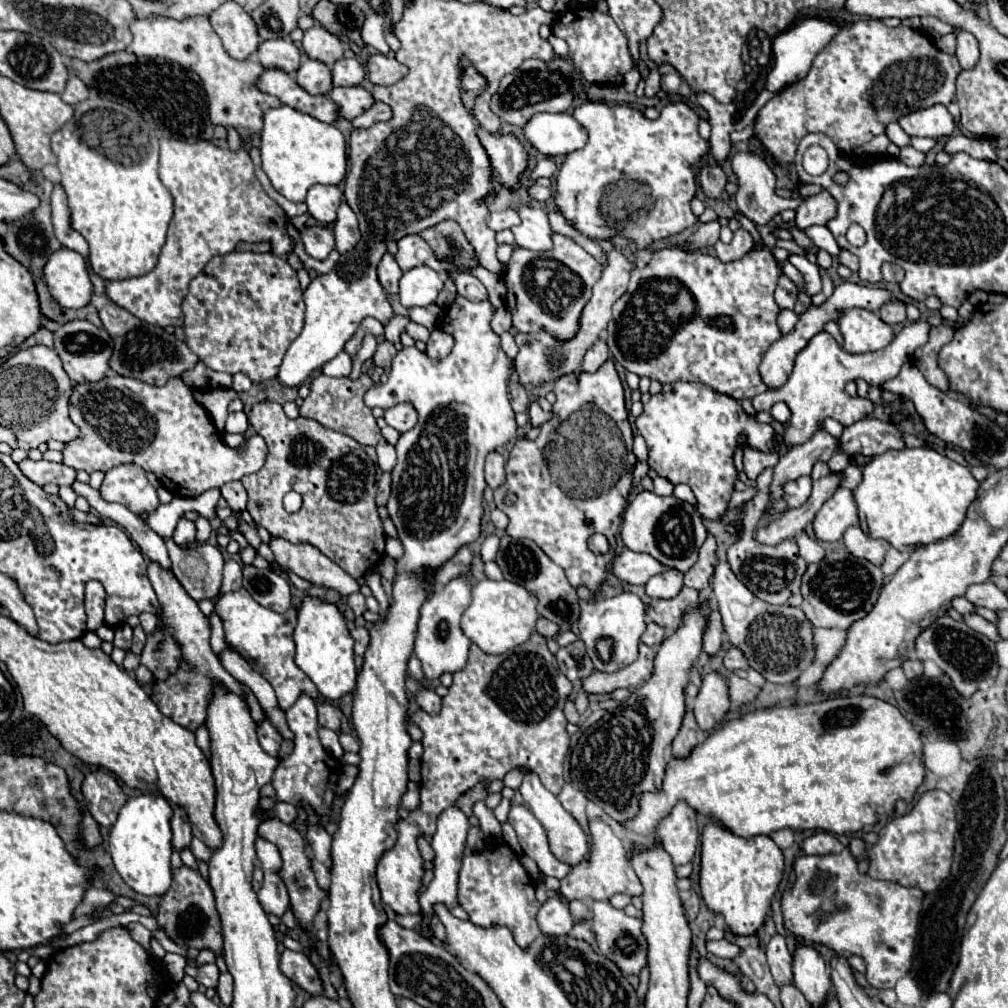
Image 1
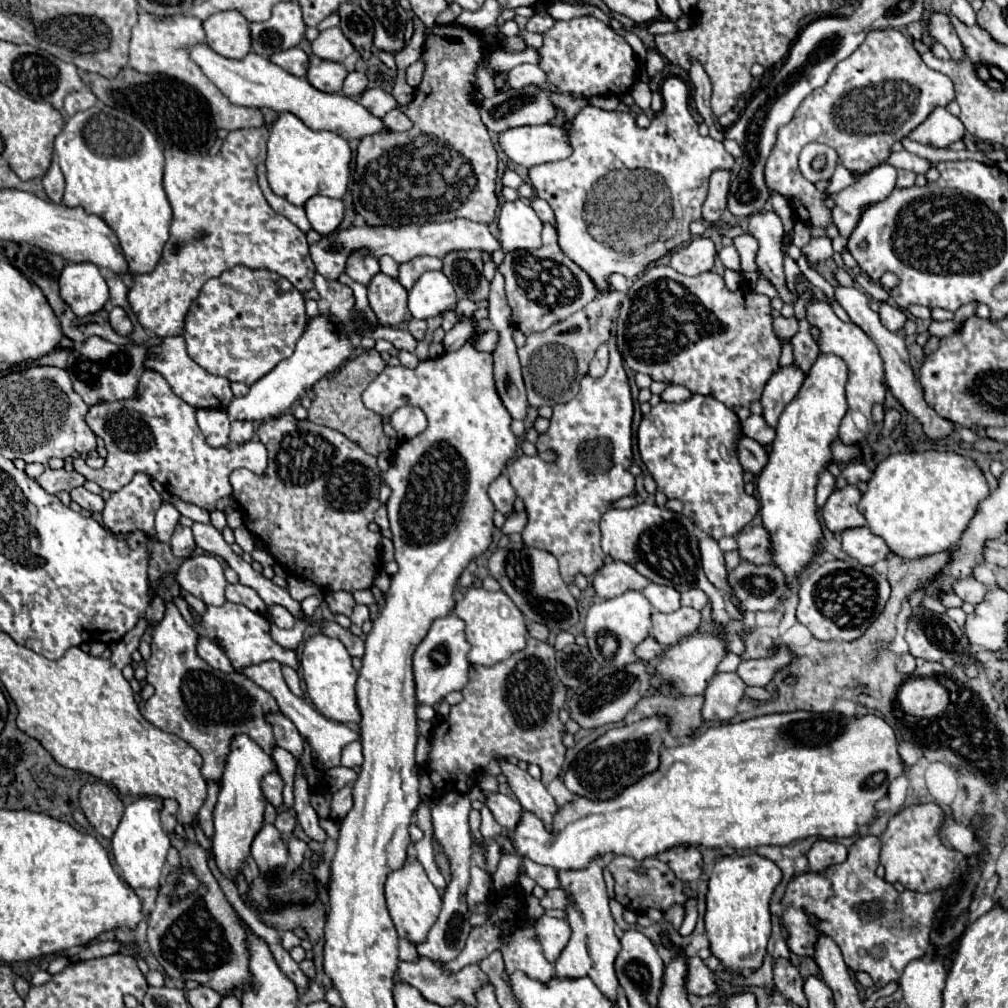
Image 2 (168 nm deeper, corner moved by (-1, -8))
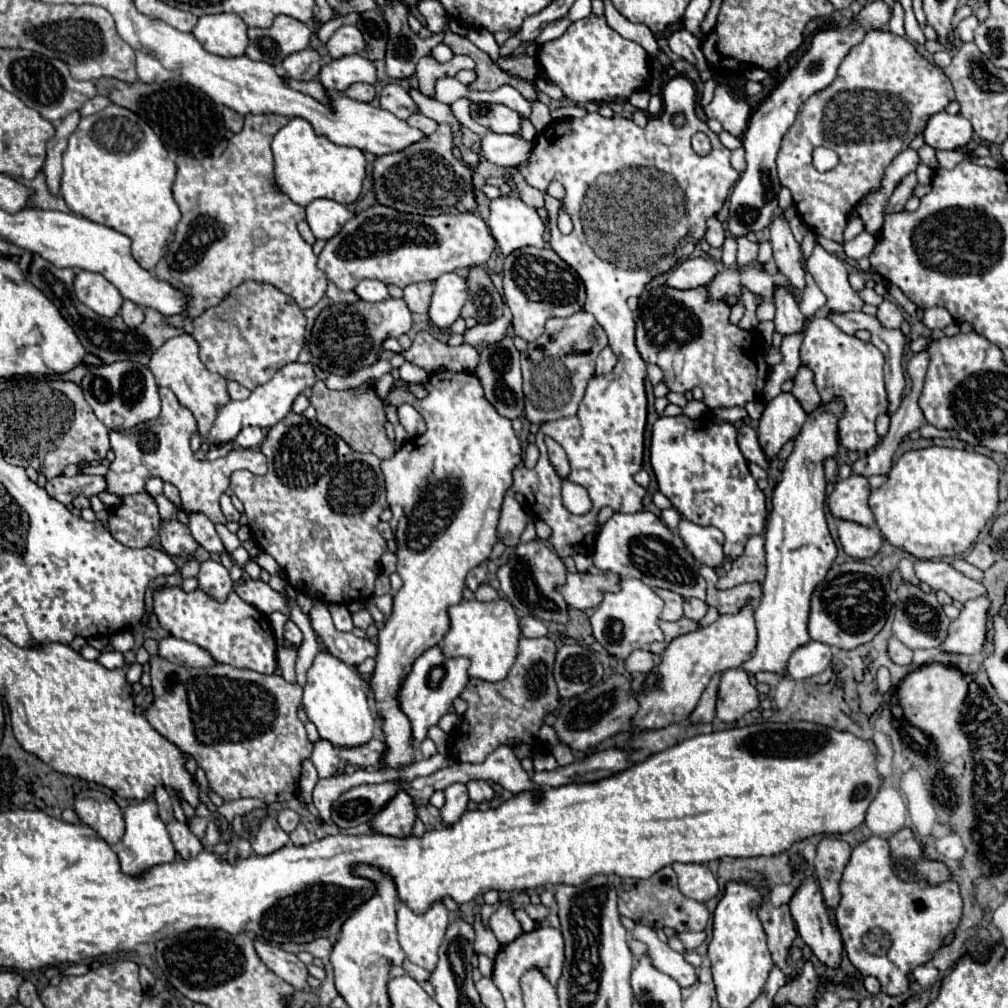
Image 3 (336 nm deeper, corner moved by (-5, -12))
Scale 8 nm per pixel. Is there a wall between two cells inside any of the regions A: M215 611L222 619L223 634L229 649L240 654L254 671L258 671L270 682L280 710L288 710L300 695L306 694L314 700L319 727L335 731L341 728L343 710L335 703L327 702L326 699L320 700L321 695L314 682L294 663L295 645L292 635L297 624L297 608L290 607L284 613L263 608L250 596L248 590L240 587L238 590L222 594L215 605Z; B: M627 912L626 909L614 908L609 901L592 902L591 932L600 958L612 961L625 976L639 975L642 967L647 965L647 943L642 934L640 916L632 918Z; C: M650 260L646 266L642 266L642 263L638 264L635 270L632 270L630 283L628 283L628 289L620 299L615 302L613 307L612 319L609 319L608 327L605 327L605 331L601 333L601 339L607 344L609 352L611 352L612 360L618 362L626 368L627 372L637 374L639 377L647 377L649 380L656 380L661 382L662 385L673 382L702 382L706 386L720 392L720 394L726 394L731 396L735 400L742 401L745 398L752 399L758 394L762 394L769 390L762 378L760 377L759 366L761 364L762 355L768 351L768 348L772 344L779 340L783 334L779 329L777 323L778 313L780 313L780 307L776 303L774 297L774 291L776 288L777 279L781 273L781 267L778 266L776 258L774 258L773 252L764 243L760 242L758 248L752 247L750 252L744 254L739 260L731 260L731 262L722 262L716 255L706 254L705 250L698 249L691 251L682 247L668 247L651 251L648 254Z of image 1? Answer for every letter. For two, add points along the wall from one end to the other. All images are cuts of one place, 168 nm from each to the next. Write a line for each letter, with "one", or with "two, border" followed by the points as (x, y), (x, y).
A: one
B: one
C: one

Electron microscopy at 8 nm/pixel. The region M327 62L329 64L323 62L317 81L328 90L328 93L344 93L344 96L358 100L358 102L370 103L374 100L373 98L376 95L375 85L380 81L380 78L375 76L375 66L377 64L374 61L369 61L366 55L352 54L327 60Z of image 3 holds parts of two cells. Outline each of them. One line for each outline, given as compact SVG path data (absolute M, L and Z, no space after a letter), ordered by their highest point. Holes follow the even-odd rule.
M352 54L338 59L327 60L327 62L329 64L323 62L317 81L328 90L328 93L344 93L351 84L365 83L376 85L380 81L380 78L375 76L375 66L377 64L374 61L369 61L366 55Z
M356 83L351 84L344 92L344 96L358 100L358 102L370 103L376 95L376 88L373 84Z

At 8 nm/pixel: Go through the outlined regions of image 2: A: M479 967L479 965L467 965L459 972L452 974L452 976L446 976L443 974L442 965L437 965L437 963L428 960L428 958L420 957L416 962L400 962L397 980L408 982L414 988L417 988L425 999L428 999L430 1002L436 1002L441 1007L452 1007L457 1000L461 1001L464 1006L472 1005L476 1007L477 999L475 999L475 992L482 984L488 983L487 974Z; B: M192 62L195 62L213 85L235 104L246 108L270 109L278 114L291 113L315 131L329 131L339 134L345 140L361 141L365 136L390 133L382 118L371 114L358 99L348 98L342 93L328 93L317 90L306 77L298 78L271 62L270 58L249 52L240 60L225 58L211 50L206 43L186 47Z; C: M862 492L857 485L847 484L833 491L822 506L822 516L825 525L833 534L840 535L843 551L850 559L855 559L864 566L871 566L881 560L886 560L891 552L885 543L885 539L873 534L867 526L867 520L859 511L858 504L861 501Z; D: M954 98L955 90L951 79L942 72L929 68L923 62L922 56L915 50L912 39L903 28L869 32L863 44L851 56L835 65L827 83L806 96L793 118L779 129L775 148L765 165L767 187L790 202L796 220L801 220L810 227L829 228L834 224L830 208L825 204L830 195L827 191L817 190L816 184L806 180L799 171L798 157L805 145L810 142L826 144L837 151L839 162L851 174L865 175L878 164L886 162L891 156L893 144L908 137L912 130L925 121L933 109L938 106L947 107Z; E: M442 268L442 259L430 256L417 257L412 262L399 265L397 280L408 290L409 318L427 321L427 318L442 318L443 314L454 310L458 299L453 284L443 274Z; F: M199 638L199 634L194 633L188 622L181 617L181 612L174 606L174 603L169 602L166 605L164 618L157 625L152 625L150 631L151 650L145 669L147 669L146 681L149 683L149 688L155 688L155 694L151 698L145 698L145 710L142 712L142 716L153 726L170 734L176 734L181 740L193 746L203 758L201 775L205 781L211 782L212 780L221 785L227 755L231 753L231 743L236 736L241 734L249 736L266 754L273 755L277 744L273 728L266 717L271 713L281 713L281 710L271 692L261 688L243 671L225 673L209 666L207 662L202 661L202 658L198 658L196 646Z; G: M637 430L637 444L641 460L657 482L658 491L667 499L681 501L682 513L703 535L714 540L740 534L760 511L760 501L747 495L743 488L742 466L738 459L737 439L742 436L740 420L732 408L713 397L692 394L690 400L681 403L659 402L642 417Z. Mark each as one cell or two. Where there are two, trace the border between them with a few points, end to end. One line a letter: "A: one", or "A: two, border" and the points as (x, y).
A: one
B: one
C: two, border (865, 527), (849, 527), (840, 534)
D: one
E: two, border (441, 271), (425, 271), (408, 291)
F: one
G: one

